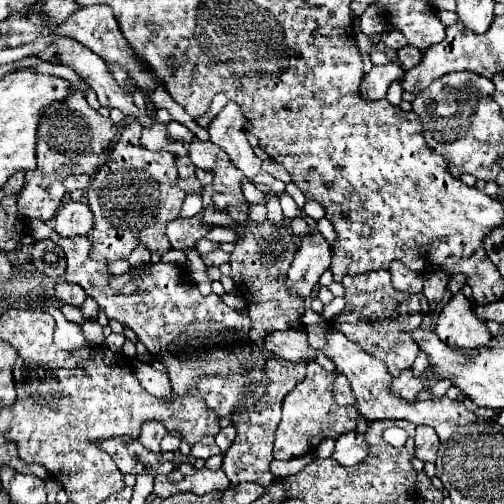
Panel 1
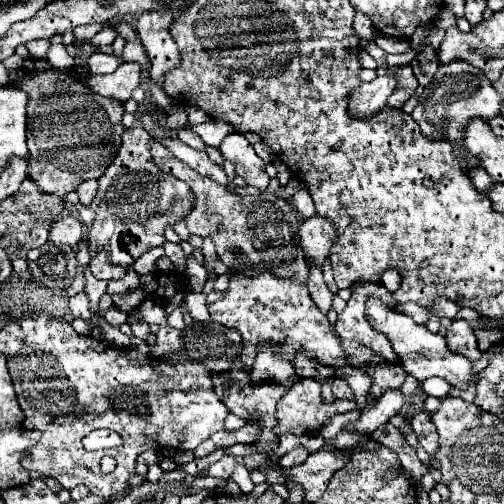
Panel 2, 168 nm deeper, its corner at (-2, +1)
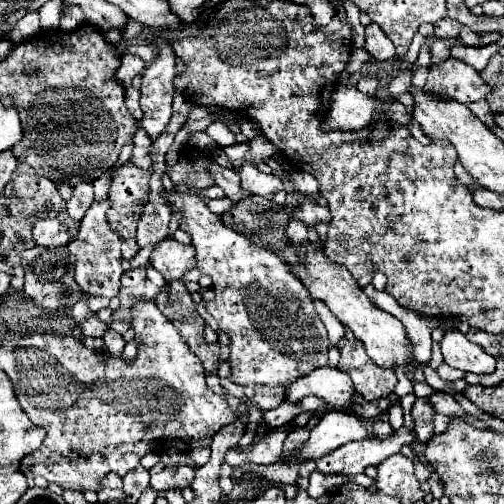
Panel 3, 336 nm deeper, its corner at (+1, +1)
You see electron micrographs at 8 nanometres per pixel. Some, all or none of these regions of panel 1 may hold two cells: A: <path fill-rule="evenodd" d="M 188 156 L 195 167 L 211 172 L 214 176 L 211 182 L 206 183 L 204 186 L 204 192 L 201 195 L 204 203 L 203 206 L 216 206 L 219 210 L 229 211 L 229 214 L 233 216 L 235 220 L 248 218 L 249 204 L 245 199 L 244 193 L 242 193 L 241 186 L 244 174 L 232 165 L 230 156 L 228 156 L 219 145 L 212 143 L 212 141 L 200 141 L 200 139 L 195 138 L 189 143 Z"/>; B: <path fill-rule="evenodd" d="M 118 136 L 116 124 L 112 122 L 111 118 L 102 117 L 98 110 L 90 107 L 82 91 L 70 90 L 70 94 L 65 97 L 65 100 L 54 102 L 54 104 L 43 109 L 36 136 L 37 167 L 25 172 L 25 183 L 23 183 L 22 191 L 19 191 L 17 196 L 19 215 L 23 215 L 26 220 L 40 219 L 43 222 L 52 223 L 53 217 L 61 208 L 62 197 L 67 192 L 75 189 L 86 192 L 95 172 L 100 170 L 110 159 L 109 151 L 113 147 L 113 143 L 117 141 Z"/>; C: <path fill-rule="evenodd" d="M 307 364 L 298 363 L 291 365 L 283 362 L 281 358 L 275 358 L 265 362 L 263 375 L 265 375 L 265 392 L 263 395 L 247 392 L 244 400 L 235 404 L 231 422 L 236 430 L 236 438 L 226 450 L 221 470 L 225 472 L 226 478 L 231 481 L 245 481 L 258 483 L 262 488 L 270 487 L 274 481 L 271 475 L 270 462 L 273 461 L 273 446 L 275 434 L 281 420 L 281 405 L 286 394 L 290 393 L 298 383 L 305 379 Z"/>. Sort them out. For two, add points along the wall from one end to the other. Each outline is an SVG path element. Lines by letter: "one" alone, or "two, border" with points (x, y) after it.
A: one
B: two, border (93, 175), (86, 173), (71, 174), (64, 181), (67, 191)
C: one

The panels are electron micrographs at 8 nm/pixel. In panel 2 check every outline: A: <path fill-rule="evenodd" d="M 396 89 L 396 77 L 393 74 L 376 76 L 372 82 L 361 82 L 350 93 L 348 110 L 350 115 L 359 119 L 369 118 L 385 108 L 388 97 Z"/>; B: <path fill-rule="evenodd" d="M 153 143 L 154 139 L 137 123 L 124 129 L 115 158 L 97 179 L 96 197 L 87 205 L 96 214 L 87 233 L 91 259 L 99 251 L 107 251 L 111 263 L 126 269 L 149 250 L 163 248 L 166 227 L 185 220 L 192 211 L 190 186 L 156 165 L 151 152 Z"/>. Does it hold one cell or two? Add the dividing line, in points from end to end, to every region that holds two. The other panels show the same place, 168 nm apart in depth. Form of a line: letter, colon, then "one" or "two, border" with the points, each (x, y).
A: one
B: one

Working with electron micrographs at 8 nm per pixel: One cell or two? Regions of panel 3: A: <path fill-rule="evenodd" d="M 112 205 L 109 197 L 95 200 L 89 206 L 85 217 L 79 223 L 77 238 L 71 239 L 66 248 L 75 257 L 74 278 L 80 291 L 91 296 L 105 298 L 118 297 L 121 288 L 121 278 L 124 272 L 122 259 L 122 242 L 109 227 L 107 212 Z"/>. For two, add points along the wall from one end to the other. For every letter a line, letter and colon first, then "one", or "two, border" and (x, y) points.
A: one

